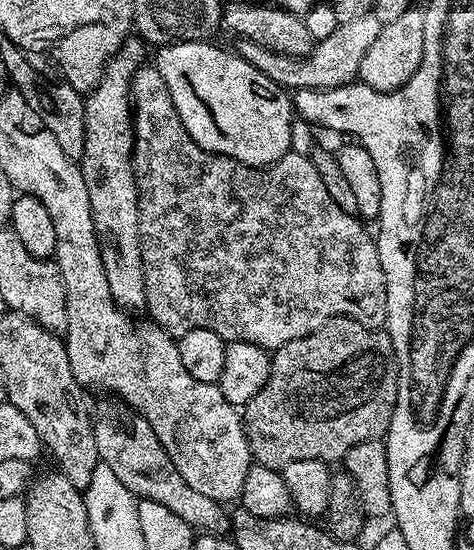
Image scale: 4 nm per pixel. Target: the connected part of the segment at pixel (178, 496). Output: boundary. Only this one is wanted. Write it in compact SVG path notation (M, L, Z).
M98 416L94 421L94 437L98 459L121 484L139 500L152 500L168 506L175 514L184 518L188 526L203 533L226 534L230 532L230 516L223 505L212 498L204 498L197 490L192 490L184 478L172 466L172 458L160 446L154 431L147 420L134 418L134 421L121 420L118 416Z

